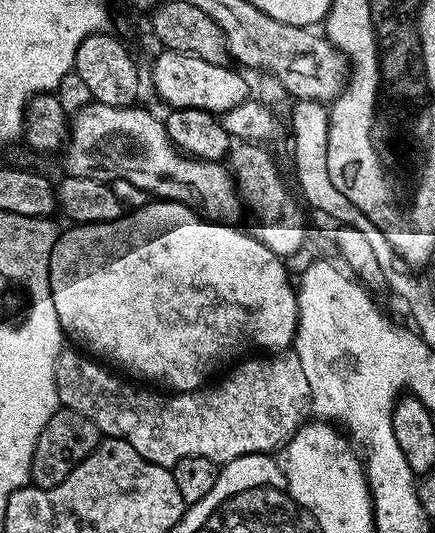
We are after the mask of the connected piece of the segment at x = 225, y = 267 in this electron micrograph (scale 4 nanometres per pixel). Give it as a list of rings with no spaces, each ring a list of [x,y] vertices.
[[[173,200],[149,202],[143,208],[129,211],[114,222],[78,224],[69,229],[69,232],[61,231],[57,235],[56,245],[50,254],[48,277],[50,278],[50,294],[54,298],[54,310],[58,310],[58,318],[64,328],[65,337],[77,336],[78,339],[85,340],[93,348],[91,351],[97,357],[105,356],[105,358],[100,358],[105,361],[113,360],[117,364],[115,365],[117,369],[125,368],[125,370],[120,370],[125,373],[133,372],[134,375],[144,379],[141,381],[157,389],[167,390],[169,393],[195,392],[205,387],[217,375],[215,372],[223,364],[231,365],[237,358],[253,350],[288,350],[293,347],[298,322],[296,288],[293,281],[292,284],[288,281],[288,272],[284,269],[285,261],[274,255],[261,240],[256,239],[251,231],[243,232],[240,226],[205,220],[196,209],[187,208],[186,205]]]

